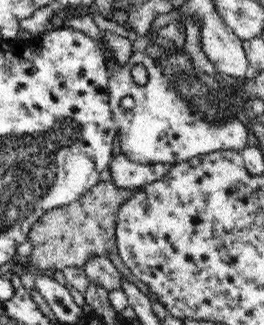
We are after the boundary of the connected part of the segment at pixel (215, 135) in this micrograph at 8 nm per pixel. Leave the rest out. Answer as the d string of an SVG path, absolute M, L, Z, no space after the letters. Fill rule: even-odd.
M100 45L108 68L108 95L113 122L120 134L121 153L128 159L142 164L178 164L217 150L241 151L248 142L248 130L238 118L220 119L202 115L192 101L186 101L174 91L172 75L190 74L194 70L191 58L185 54L182 46L164 45L156 47L147 54L132 53L125 66L118 66L114 54ZM142 65L148 72L148 81L143 86L132 79L132 68ZM124 96L134 96L136 106L124 109L120 100ZM203 117L208 119L202 120Z

